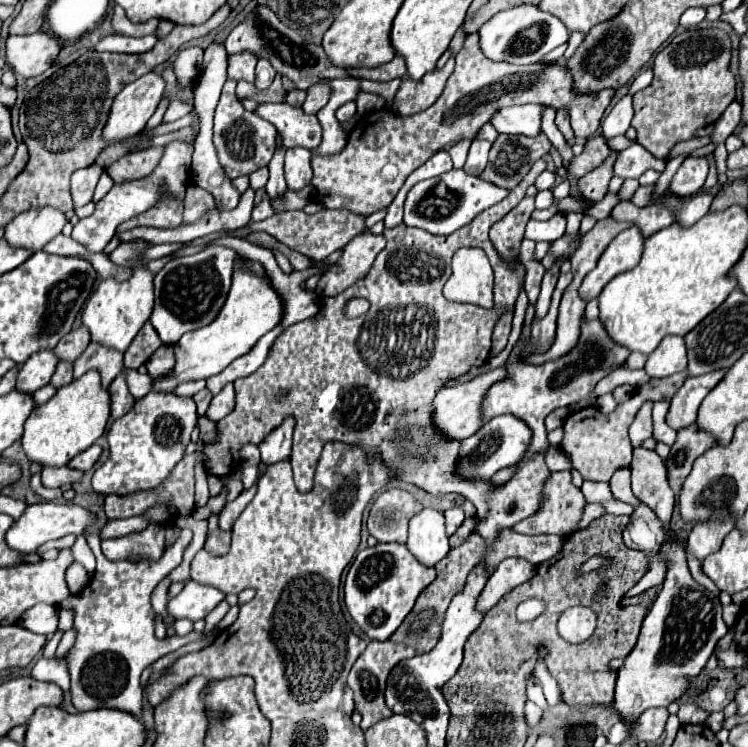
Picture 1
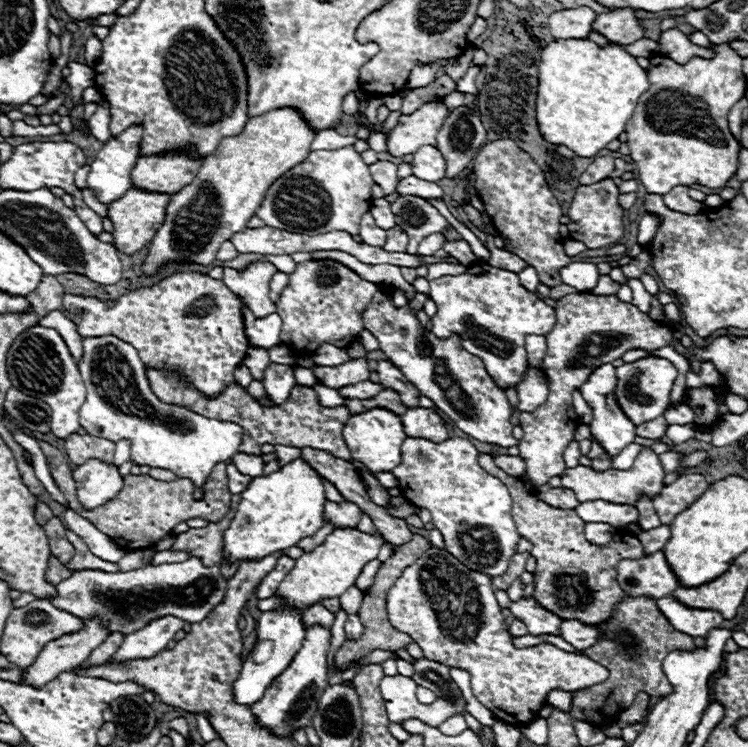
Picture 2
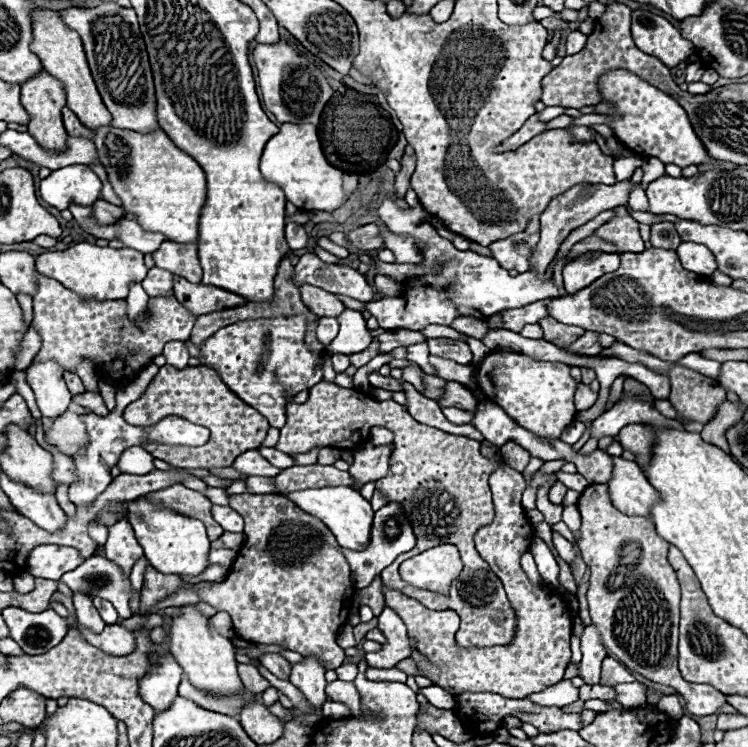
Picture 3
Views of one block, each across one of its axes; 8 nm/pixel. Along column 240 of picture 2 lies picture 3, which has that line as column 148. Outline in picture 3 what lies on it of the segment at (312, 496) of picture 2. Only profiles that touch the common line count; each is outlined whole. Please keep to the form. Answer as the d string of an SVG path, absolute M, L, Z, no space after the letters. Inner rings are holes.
M146 496L128 502L126 520L132 524L140 546L144 548L146 560L162 574L188 574L198 576L206 570L206 554L210 550L210 540L206 536L206 528L200 520L176 514L170 508L154 506Z

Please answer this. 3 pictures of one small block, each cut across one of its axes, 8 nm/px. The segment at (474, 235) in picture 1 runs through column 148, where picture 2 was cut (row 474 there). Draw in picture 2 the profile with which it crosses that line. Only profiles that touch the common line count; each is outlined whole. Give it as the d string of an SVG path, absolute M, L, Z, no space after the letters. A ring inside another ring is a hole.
M480 454L480 466L504 480L512 492L512 520L520 530L520 536L532 542L530 554L536 558L534 570L534 598L536 602L556 614L562 620L580 620L582 624L600 624L604 622L612 608L624 600L624 592L616 582L616 564L622 558L642 558L644 550L636 536L620 534L620 540L614 538L606 546L594 546L584 538L584 522L574 510L552 508L546 502L538 500L536 494L524 488L520 478L508 476L494 466L490 454Z

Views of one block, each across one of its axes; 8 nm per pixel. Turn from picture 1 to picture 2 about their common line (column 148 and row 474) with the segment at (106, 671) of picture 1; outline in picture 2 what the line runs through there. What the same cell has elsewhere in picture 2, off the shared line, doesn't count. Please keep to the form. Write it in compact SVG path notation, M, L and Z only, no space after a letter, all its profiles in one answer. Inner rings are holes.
M644 448L632 470L608 470L608 472L600 472L596 474L592 468L588 466L576 466L576 468L566 468L562 472L562 486L574 490L578 502L588 502L588 500L606 500L606 502L614 502L614 504L636 504L638 494L646 494L646 496L656 496L656 492L662 490L662 478L664 478L664 470L660 466L658 454L654 454L650 448Z

